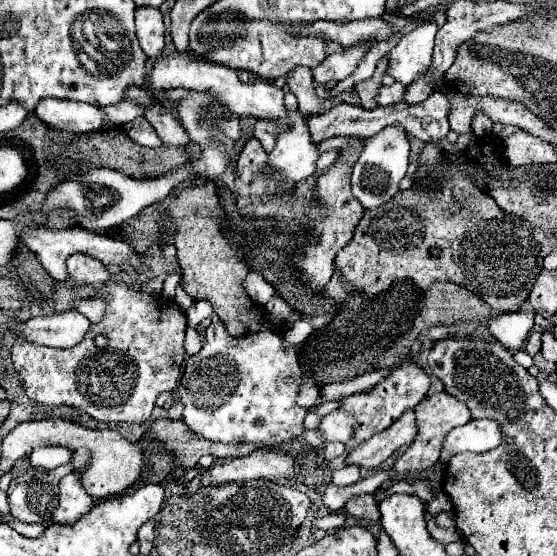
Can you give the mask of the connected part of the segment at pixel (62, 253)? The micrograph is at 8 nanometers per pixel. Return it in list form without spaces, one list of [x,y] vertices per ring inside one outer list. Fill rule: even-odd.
[[[20,224],[20,238],[22,242],[36,254],[36,258],[40,260],[40,264],[46,268],[46,272],[54,278],[54,280],[66,280],[66,258],[76,254],[76,252],[82,252],[82,254],[90,254],[98,260],[102,260],[104,264],[116,264],[116,266],[122,266],[122,264],[130,264],[134,270],[138,272],[146,272],[150,270],[150,266],[146,264],[146,260],[142,258],[140,252],[132,250],[128,242],[122,242],[122,240],[114,240],[114,238],[108,238],[108,236],[100,236],[100,234],[94,234],[94,232],[88,232],[88,230],[82,230],[82,228],[72,228],[72,230],[50,230],[50,228],[44,228],[44,226],[26,226],[26,224]]]

